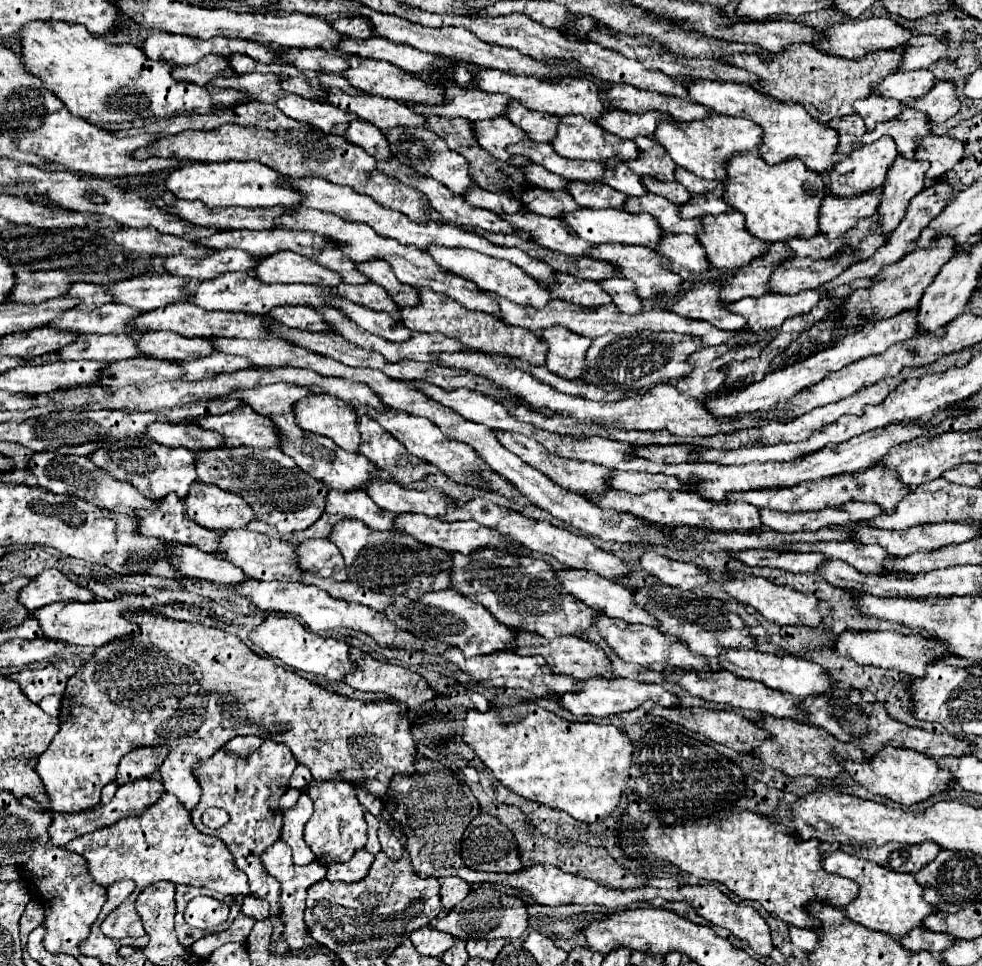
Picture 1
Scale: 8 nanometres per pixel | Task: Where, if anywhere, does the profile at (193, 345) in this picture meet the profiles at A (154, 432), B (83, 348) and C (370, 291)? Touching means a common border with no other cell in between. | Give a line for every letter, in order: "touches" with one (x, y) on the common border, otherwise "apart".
A: apart
B: touches (137, 347)
C: apart

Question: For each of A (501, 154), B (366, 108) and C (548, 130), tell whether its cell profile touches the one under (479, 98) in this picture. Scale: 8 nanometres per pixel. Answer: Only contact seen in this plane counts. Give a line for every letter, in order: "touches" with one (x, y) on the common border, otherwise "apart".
A: touches (488, 118)
B: touches (416, 112)
C: touches (507, 107)

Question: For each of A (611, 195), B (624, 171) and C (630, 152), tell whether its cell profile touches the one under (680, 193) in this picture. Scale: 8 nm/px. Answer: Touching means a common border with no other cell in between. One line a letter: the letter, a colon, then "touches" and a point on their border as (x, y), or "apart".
A: apart
B: touches (644, 184)
C: apart

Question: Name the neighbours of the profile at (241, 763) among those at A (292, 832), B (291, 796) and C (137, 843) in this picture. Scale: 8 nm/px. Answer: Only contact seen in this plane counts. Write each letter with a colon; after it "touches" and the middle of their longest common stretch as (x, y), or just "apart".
A: touches (282, 824)
B: touches (280, 798)
C: touches (226, 847)

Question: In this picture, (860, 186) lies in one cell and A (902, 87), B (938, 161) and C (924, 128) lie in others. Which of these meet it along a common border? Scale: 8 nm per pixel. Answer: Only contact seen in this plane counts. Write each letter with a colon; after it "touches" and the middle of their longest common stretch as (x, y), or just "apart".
A: apart
B: apart
C: touches (881, 137)

